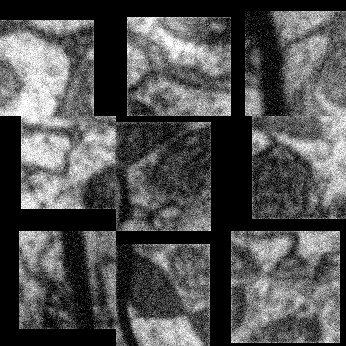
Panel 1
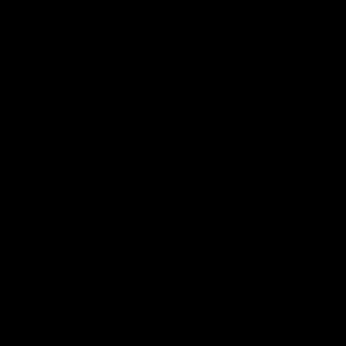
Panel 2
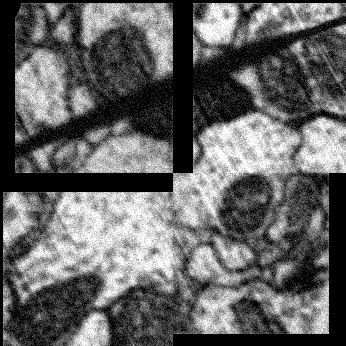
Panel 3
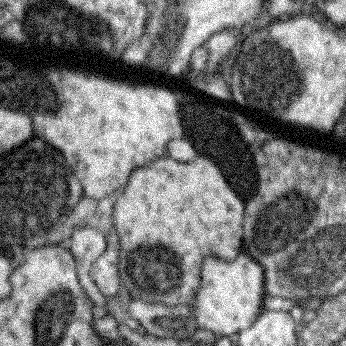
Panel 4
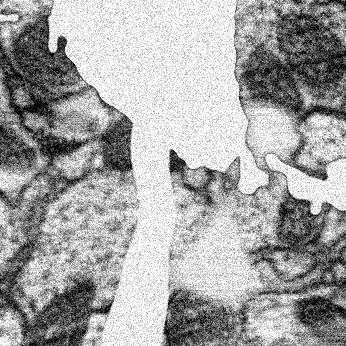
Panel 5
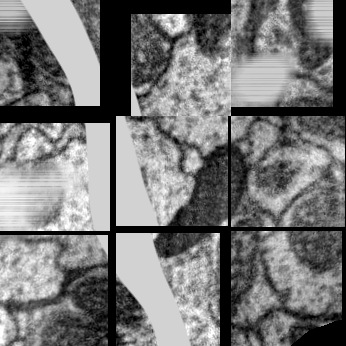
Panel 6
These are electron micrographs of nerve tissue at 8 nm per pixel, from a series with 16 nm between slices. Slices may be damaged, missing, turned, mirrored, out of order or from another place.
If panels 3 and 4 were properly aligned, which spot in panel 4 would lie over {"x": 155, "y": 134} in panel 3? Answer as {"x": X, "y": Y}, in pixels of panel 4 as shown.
{"x": 184, "y": 125}

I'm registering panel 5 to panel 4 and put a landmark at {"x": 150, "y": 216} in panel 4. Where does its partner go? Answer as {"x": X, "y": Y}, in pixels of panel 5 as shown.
{"x": 260, "y": 215}

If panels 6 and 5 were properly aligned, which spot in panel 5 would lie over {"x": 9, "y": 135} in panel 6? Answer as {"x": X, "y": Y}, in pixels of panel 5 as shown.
{"x": 310, "y": 284}

